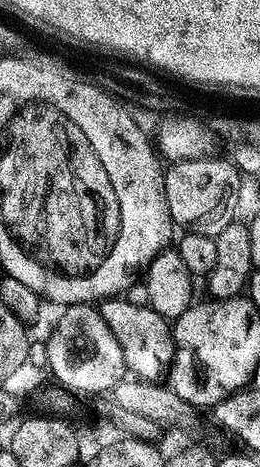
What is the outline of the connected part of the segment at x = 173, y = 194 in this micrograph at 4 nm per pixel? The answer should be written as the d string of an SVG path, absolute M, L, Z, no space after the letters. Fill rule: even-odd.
M206 156L203 158L191 158L182 162L169 162L164 167L163 177L165 180L165 203L169 209L169 221L174 227L185 226L188 233L201 234L205 230L213 230L218 234L227 228L235 220L233 214L237 210L237 193L241 190L241 181L243 175L228 157L212 158Z

